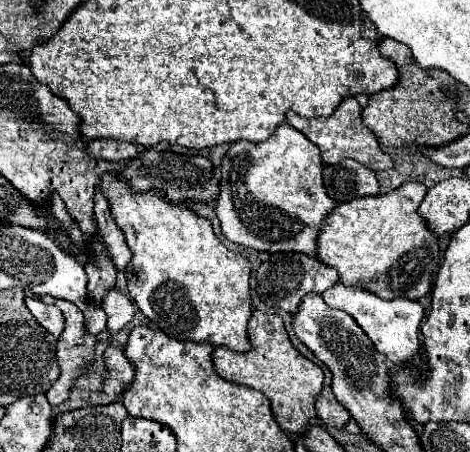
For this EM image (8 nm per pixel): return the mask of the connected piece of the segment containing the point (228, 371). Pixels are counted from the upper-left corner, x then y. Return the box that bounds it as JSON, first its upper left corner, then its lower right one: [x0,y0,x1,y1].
[212,310,324,434]

